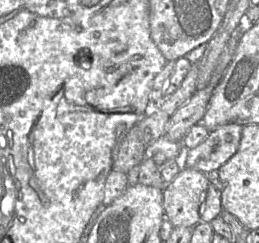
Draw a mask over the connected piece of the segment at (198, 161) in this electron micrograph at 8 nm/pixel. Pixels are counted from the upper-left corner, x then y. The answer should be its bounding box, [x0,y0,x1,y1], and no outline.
[182,122,243,174]

